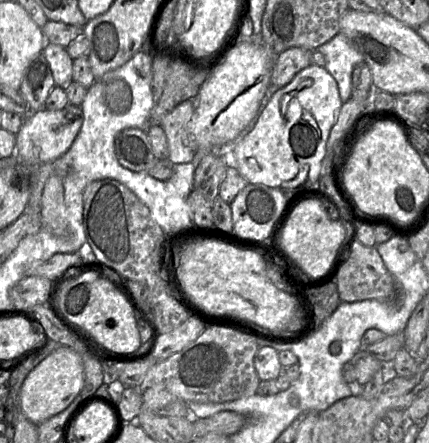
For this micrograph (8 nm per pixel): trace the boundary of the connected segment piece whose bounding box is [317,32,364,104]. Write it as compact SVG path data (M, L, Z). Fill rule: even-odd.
M340 32L317 50L324 55L325 68L336 80L344 104L351 98L352 72L358 64L364 62L363 55Z

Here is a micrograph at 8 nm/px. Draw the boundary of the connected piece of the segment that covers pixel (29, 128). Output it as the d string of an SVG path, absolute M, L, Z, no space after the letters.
M69 104L61 110L43 109L31 112L16 134L15 154L22 162L30 165L42 165L61 157L71 147L83 123L81 106Z

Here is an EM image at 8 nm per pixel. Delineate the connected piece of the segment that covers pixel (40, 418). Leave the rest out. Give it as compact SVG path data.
M58 347L46 356L26 377L20 391L24 415L36 425L65 410L84 386L81 356L70 347Z

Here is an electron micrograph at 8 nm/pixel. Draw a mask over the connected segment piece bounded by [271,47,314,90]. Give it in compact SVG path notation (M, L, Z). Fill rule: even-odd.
M294 47L275 56L275 64L271 75L271 90L286 86L298 72L311 65L312 51L314 50Z

